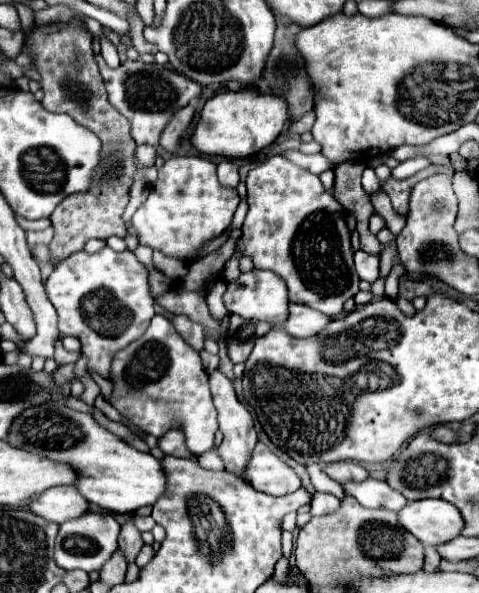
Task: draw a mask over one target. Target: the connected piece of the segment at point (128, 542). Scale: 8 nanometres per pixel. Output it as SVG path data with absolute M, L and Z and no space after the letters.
M130 513L130 519L120 529L118 545L122 547L122 553L126 555L126 561L134 561L136 555L138 555L138 551L140 551L140 547L144 545L142 537L140 537L140 531L136 529L136 525L132 521L132 513Z

